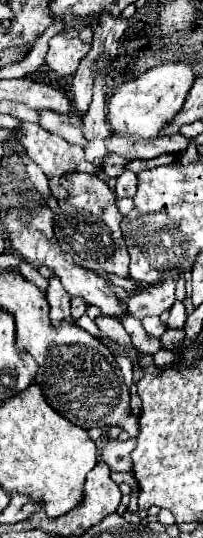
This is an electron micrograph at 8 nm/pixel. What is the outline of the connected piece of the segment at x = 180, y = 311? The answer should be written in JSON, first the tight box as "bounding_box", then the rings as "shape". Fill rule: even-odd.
{"bounding_box":[168,300,186,328],"shape":[[[176,300],[176,304],[170,310],[170,318],[168,318],[168,328],[182,328],[186,322],[186,310],[184,304],[180,300]]]}

